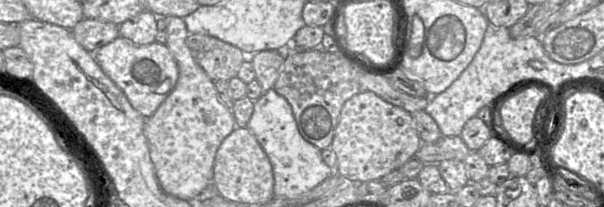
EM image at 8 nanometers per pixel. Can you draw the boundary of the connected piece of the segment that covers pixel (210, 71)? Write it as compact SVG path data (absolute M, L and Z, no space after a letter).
M188 34L187 46L196 63L213 81L229 81L236 77L241 64L247 59L247 56L238 47L205 34Z

